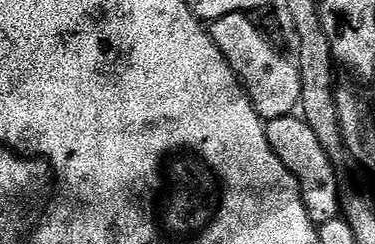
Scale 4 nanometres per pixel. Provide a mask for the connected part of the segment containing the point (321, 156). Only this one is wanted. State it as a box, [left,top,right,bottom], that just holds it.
[266,114,341,225]

